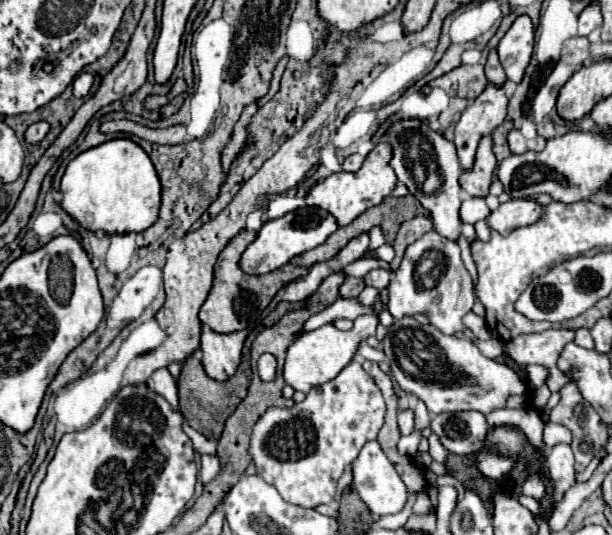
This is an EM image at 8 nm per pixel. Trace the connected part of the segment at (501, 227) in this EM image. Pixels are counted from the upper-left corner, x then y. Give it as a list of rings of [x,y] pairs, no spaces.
[[[519,198],[501,204],[495,212],[489,214],[487,222],[501,236],[507,236],[515,228],[531,226],[543,218],[543,206],[533,198]]]

